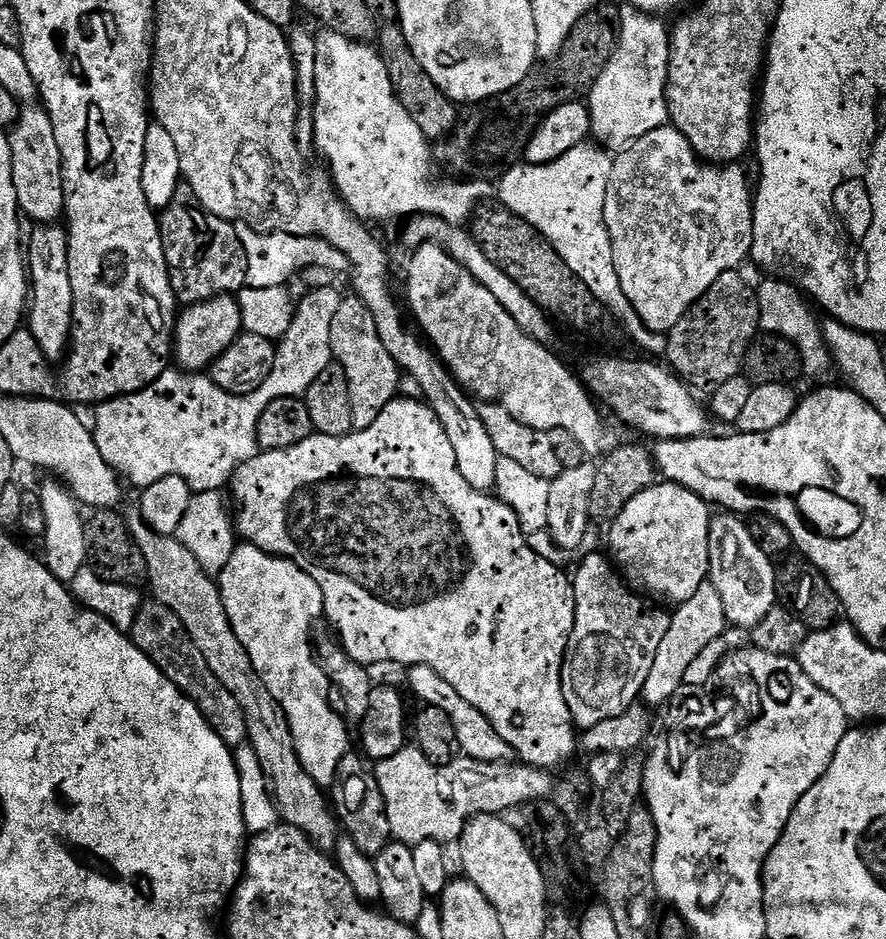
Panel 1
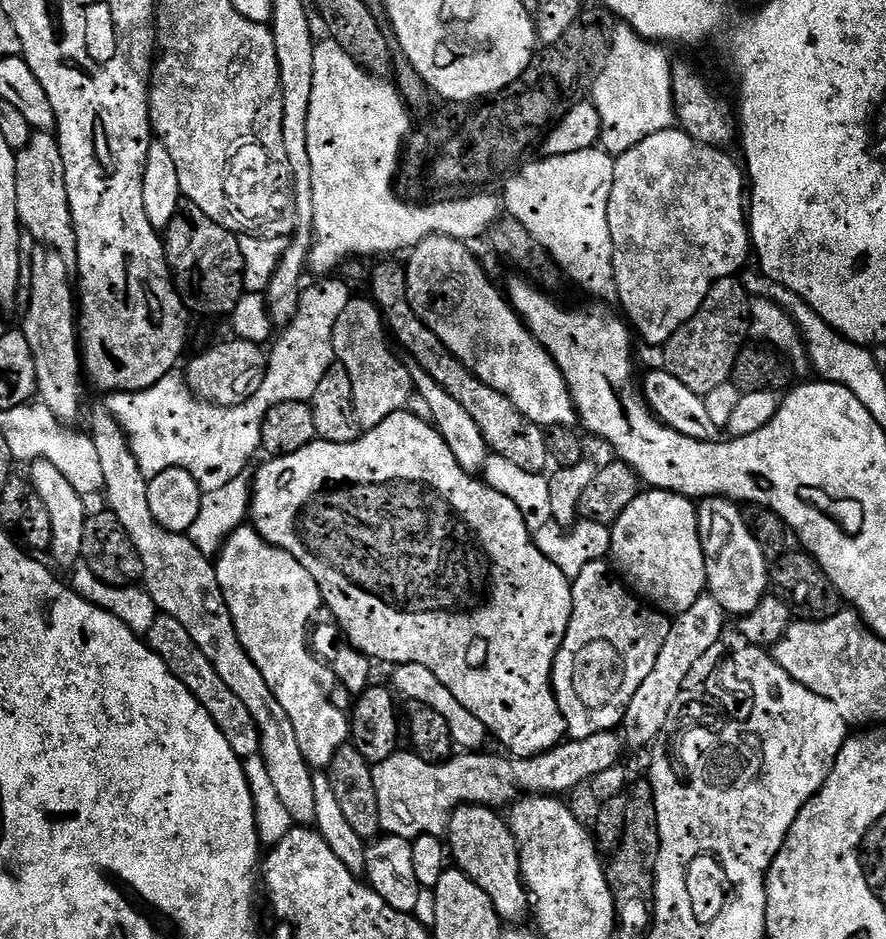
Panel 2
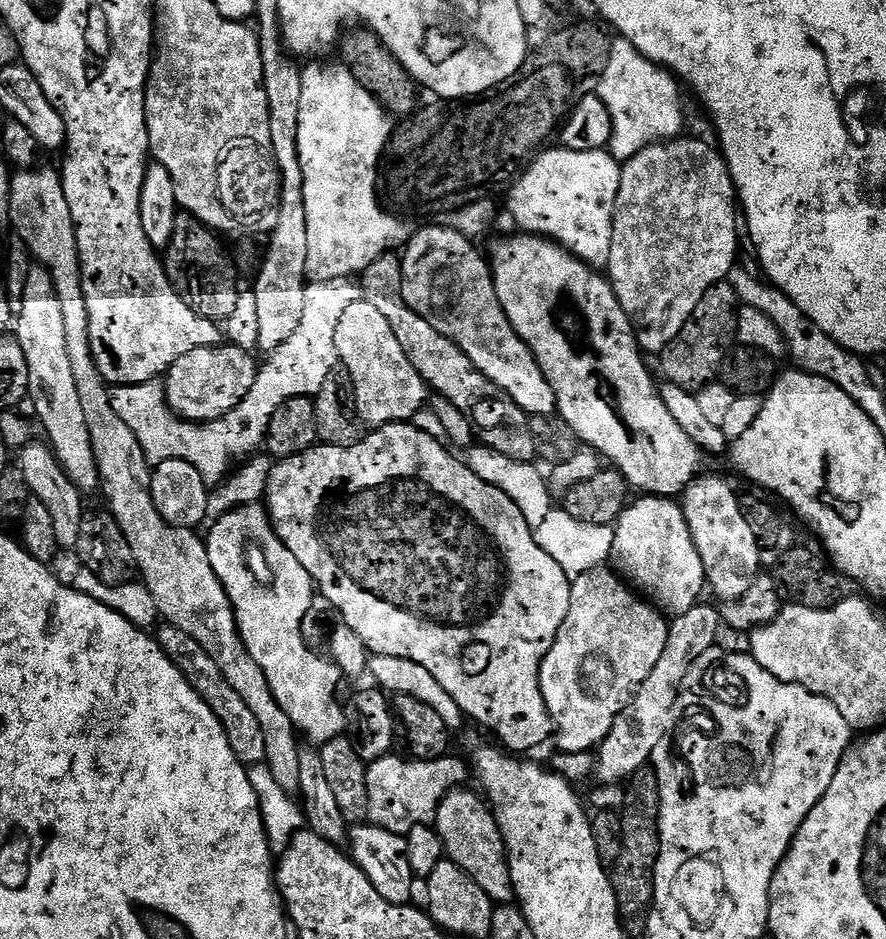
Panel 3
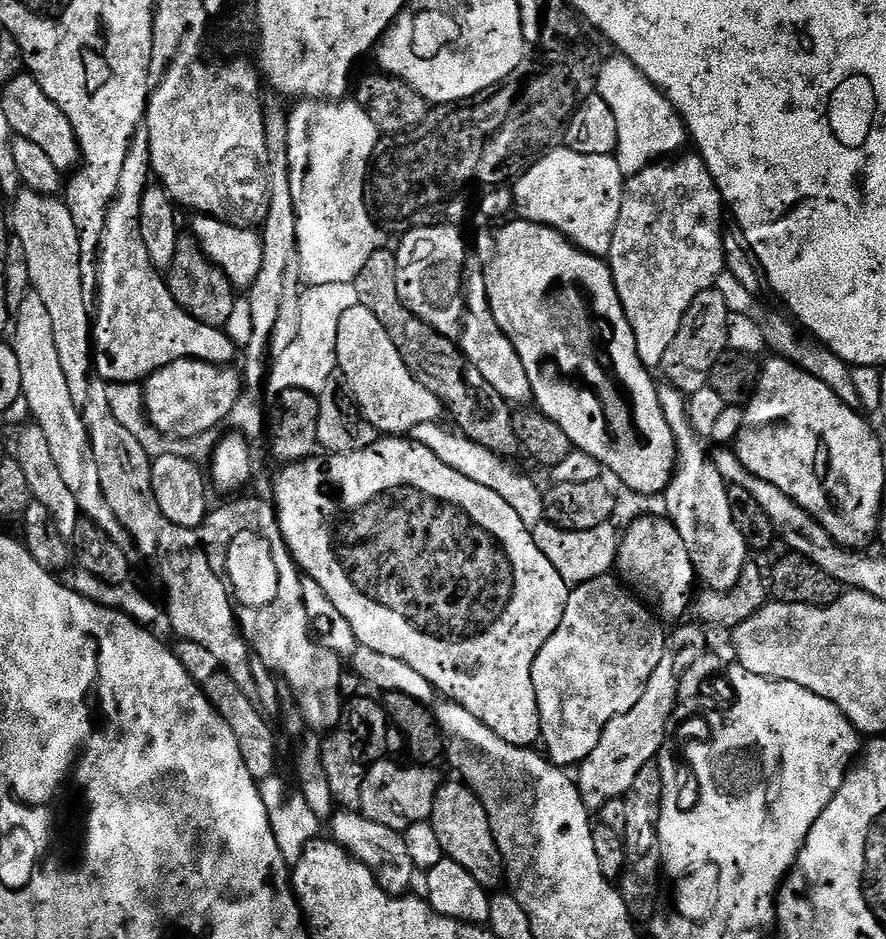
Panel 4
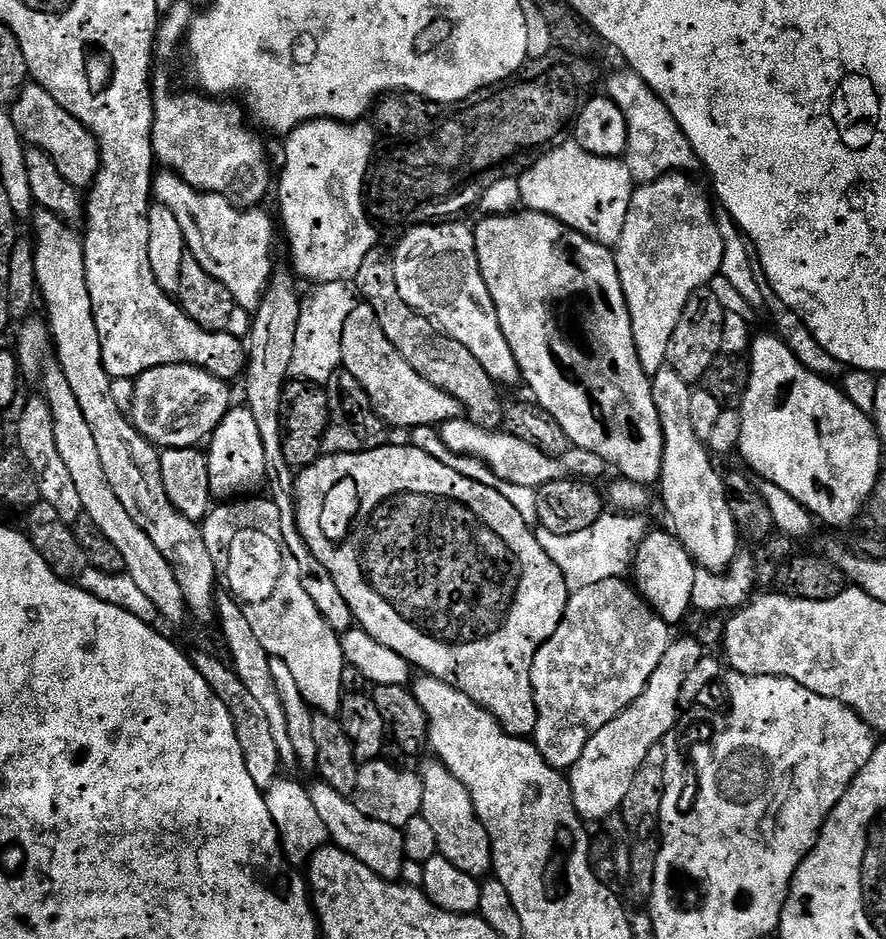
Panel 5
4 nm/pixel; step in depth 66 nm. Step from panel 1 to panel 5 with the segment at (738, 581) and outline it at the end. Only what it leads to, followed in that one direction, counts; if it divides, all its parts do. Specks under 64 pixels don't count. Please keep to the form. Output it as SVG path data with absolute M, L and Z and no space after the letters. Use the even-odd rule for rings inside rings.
M667 366L661 368L657 376L651 377L651 381L654 406L658 410L658 418L664 435L664 453L658 489L660 488L660 496L664 499L664 512L668 515L669 522L672 523L670 531L680 541L680 545L688 551L693 564L706 572L723 572L725 568L732 565L732 560L741 547L742 537L734 526L734 514L730 514L730 506L724 489L724 476L716 473L716 468L712 465L713 457L705 441L698 439L694 434L694 426L690 426L690 398L694 391L693 385L678 378L676 371Z

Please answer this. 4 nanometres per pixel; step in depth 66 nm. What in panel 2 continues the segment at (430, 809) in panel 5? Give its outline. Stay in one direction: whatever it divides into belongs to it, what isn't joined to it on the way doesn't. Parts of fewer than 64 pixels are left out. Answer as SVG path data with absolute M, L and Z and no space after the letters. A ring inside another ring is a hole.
M470 804L457 808L450 818L446 833L446 848L454 861L455 867L465 872L486 894L490 894L490 902L494 902L494 910L500 915L501 921L520 922L530 912L528 889L524 886L524 875L520 873L520 855L516 840L512 837L512 829L508 821L499 811L485 808L482 804Z

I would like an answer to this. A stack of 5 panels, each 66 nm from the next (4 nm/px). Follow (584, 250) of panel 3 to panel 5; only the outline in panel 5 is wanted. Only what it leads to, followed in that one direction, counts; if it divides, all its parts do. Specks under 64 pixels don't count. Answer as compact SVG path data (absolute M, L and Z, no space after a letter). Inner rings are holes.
M565 142L544 153L519 177L520 203L527 211L553 216L594 242L614 246L622 238L622 226L626 226L634 181L623 159L607 160L607 155L592 152Z

